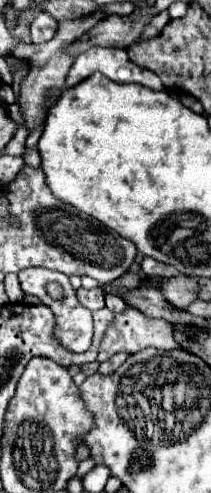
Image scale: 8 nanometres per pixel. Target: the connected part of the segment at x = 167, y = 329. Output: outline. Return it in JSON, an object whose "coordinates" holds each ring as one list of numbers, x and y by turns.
{"coordinates":[[127,306,123,314,115,316,113,326,109,326,109,332,105,332,97,360,105,362,117,352,137,354,139,350,145,350,149,346,155,346,159,350,179,348,171,332,173,324,165,320,147,318,137,308]]}

